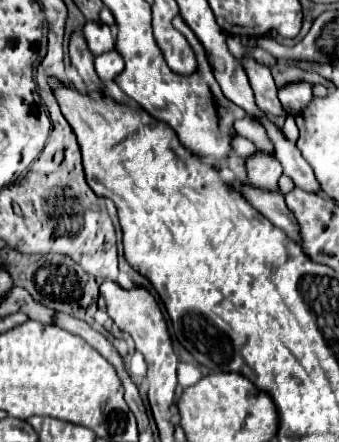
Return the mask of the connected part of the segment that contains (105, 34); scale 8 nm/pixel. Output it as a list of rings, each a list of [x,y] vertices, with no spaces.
[[[87,22],[83,28],[83,34],[87,38],[89,50],[99,56],[103,52],[109,52],[115,48],[115,40],[111,36],[111,28],[107,24],[101,22]]]

